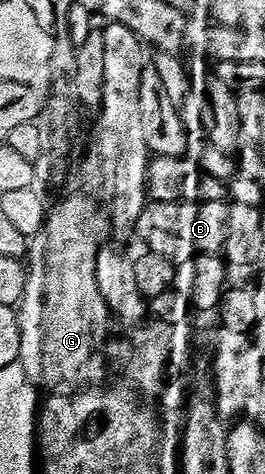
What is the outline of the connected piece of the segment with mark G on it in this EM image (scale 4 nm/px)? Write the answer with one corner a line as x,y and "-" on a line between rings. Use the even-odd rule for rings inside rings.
109,21
102,29
103,45
103,75
102,75
102,104
95,115
96,127
92,130
92,139
88,142
88,151
84,154
84,163
80,166
80,182
88,190
72,190
65,198
60,198
56,203
47,207
44,215
44,226
37,234
31,235
26,246
26,273
24,275
24,291
18,303
18,313
20,315
20,356
18,361
22,364
22,372
44,392
56,392
61,388
87,388
103,383
104,378
104,358
100,355
100,345
104,342
104,337
108,334
108,320
110,313
106,300
102,300
102,292
98,292
98,280
94,276
94,264
100,251
102,243
105,241
104,233
108,230
108,221
112,221
112,226
116,230
131,231
136,224
136,218
146,205
146,176
148,175
148,159
150,157
146,148
146,140
142,136
142,124
138,109
138,80
141,70
146,65
144,58
145,43
141,38
130,30
126,24

